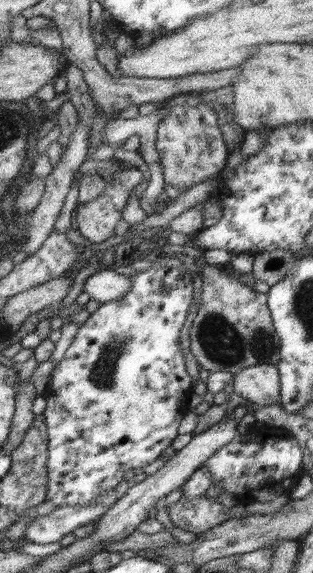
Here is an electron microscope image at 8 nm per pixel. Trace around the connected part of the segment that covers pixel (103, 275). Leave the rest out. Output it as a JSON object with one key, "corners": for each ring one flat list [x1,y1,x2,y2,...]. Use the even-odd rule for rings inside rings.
{"corners":[[102,270,92,274,86,281,83,291,90,294,91,299,102,303,110,303,124,297,131,290,131,281,115,270]]}

